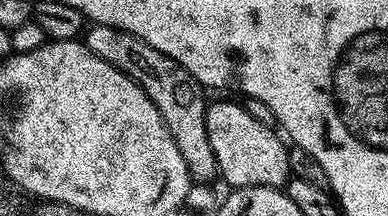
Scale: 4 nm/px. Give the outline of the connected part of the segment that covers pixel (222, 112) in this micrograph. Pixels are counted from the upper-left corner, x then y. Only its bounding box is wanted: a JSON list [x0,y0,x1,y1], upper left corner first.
[204,101,290,188]

